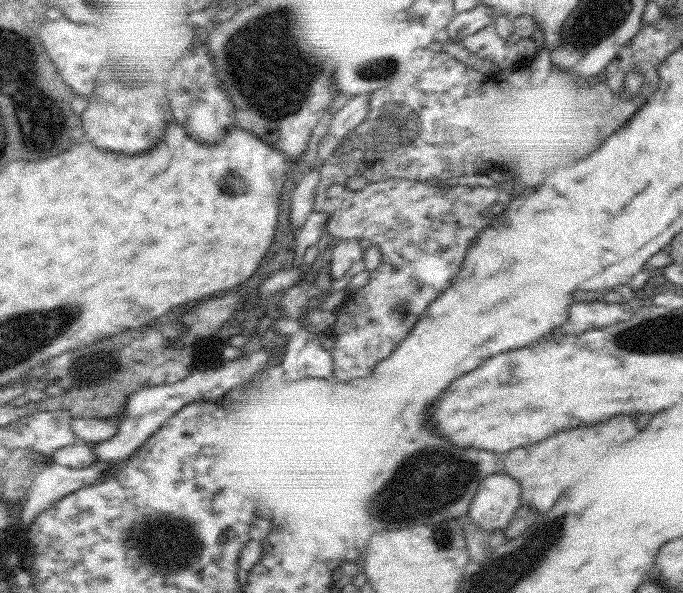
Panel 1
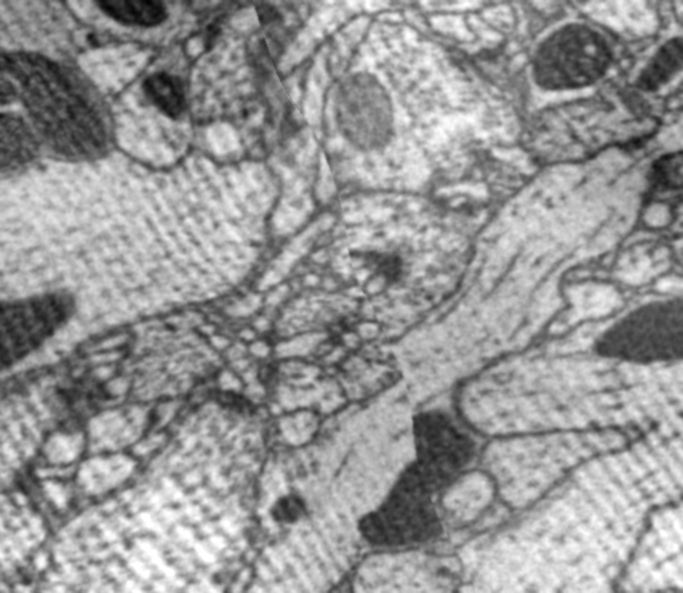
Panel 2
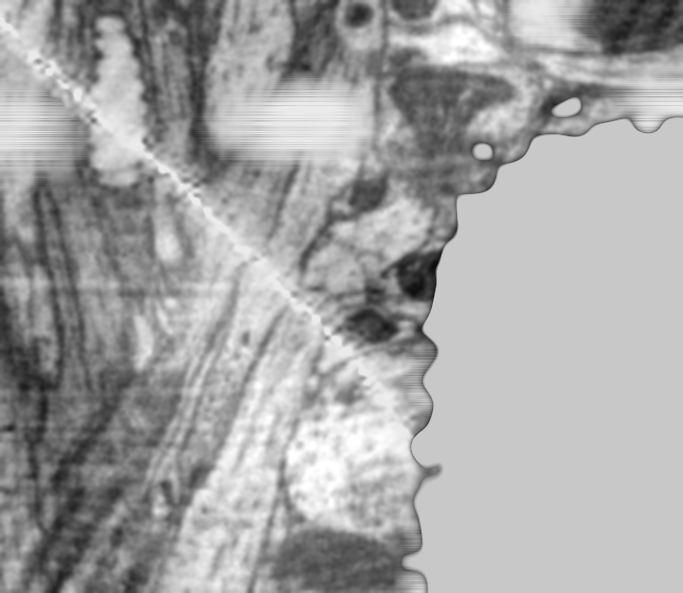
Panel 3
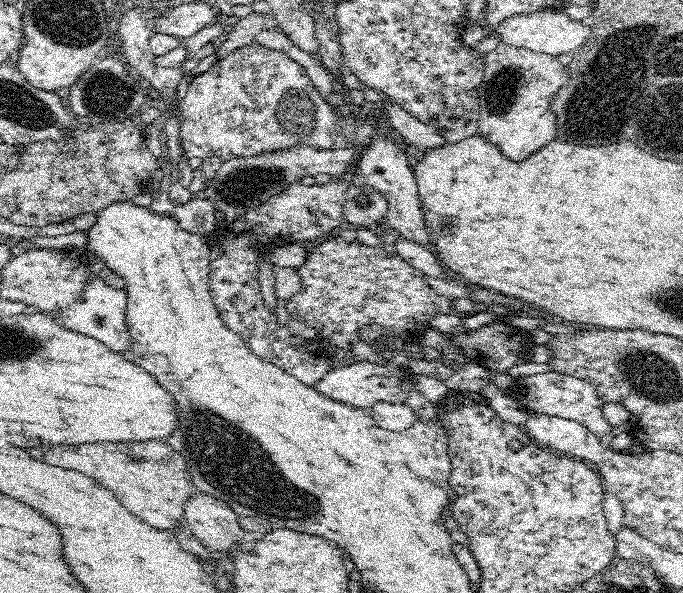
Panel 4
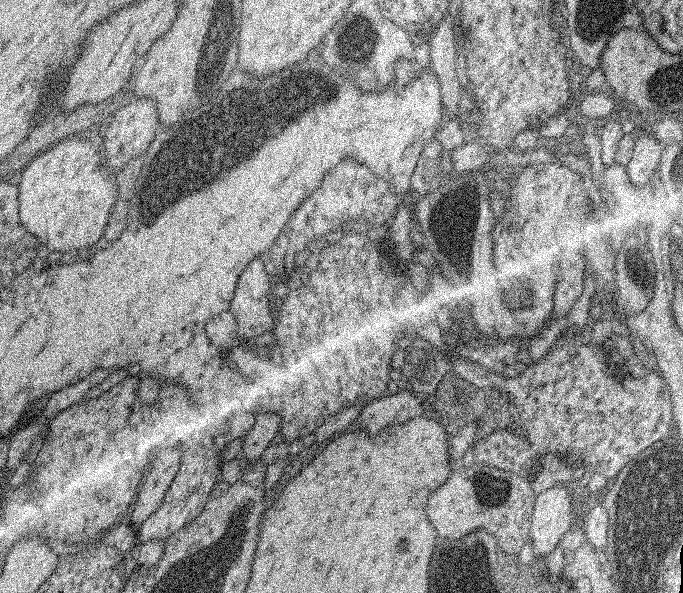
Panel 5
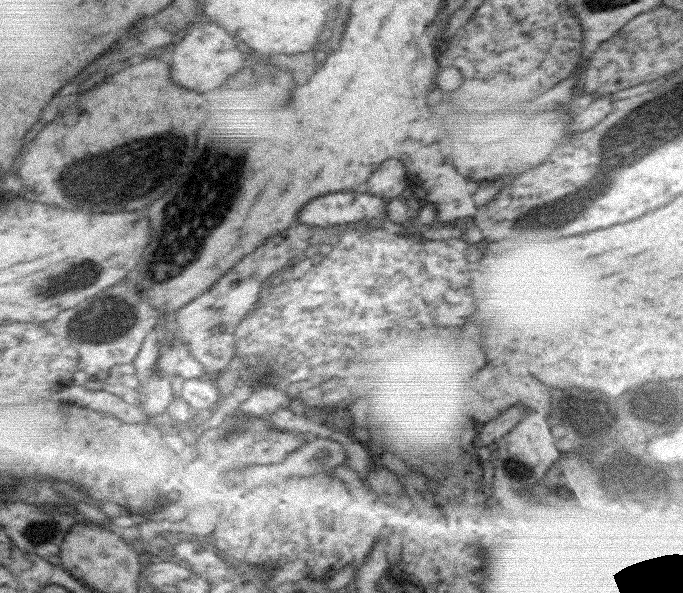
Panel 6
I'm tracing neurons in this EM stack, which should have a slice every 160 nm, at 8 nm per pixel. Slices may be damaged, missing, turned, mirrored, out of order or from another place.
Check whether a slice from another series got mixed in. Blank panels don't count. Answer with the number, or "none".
3

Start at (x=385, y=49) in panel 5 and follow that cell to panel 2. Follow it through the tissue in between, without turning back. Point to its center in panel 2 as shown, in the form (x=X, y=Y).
(x=588, y=299)

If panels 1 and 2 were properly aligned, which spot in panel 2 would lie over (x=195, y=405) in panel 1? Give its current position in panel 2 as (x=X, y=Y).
(x=214, y=385)

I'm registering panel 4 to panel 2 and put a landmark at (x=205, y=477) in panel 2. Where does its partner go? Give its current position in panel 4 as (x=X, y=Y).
(x=484, y=451)

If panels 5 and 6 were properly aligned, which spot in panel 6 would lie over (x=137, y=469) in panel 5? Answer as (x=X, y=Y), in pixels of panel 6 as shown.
(x=513, y=102)

